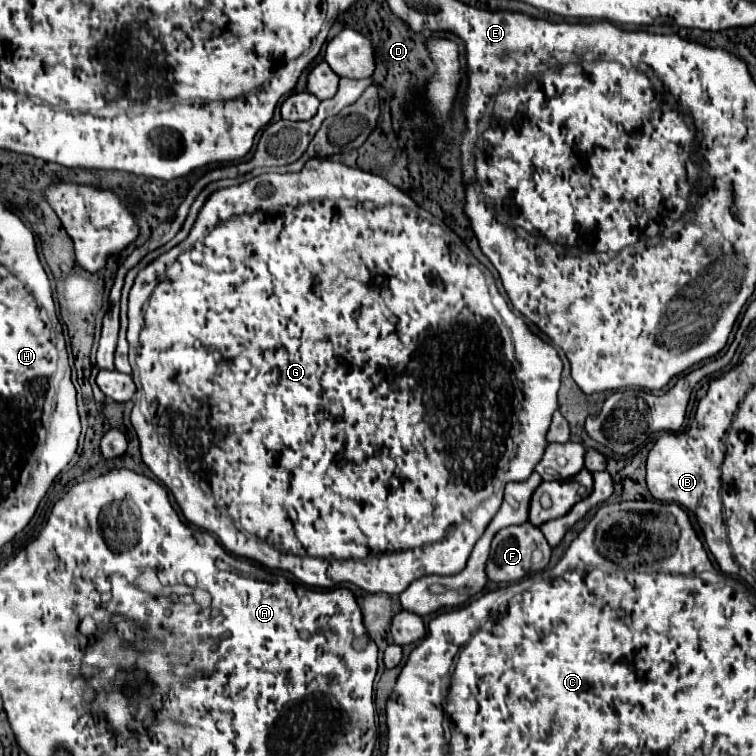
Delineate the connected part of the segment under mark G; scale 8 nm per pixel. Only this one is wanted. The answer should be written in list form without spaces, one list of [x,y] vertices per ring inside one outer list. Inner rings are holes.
[[[315,157],[315,159],[309,159],[305,163],[305,167],[297,173],[283,173],[283,175],[281,173],[263,173],[259,177],[253,177],[253,179],[241,183],[241,185],[227,187],[227,189],[217,189],[209,195],[209,199],[201,207],[191,233],[205,233],[205,235],[201,239],[187,237],[177,247],[159,255],[155,261],[151,261],[147,267],[143,267],[137,273],[135,283],[131,287],[131,293],[129,293],[129,309],[141,309],[143,311],[145,305],[147,305],[147,311],[143,311],[145,325],[143,325],[143,335],[139,339],[139,349],[137,349],[137,367],[139,367],[139,377],[141,377],[141,385],[143,385],[143,391],[145,391],[145,399],[149,403],[149,413],[151,413],[151,417],[131,415],[131,423],[133,423],[135,433],[139,437],[141,457],[143,457],[145,465],[175,495],[175,499],[177,499],[179,507],[183,509],[183,515],[187,517],[187,521],[197,525],[197,527],[203,527],[203,529],[211,531],[213,535],[217,535],[221,539],[223,547],[227,551],[231,551],[233,555],[247,557],[247,559],[257,561],[265,567],[271,567],[271,569],[289,571],[301,583],[311,585],[311,587],[331,589],[331,587],[337,587],[339,583],[353,583],[353,585],[357,585],[357,587],[361,587],[363,591],[369,591],[369,593],[399,595],[419,577],[425,577],[425,575],[457,575],[467,565],[467,559],[469,559],[475,543],[483,535],[485,527],[489,525],[493,515],[499,511],[501,501],[503,501],[505,483],[527,479],[533,473],[539,459],[543,457],[543,451],[547,447],[547,431],[549,431],[549,425],[551,425],[551,415],[559,405],[557,403],[557,393],[559,393],[559,385],[561,385],[559,377],[561,377],[563,363],[561,363],[561,357],[559,357],[557,349],[551,343],[545,343],[539,335],[535,335],[529,329],[529,325],[525,323],[525,319],[519,313],[515,313],[513,309],[509,309],[507,301],[503,299],[498,290],[492,273],[475,259],[475,255],[467,249],[467,245],[461,241],[461,237],[457,237],[443,221],[433,217],[431,213],[427,213],[407,193],[403,193],[399,187],[385,181],[383,177],[379,177],[375,173],[367,173],[363,169],[357,169],[357,167],[347,167],[339,161]],[[207,225],[215,225],[215,227],[207,233]],[[169,275],[177,275],[175,291],[167,291],[167,287],[171,287],[171,283],[161,283]]]

